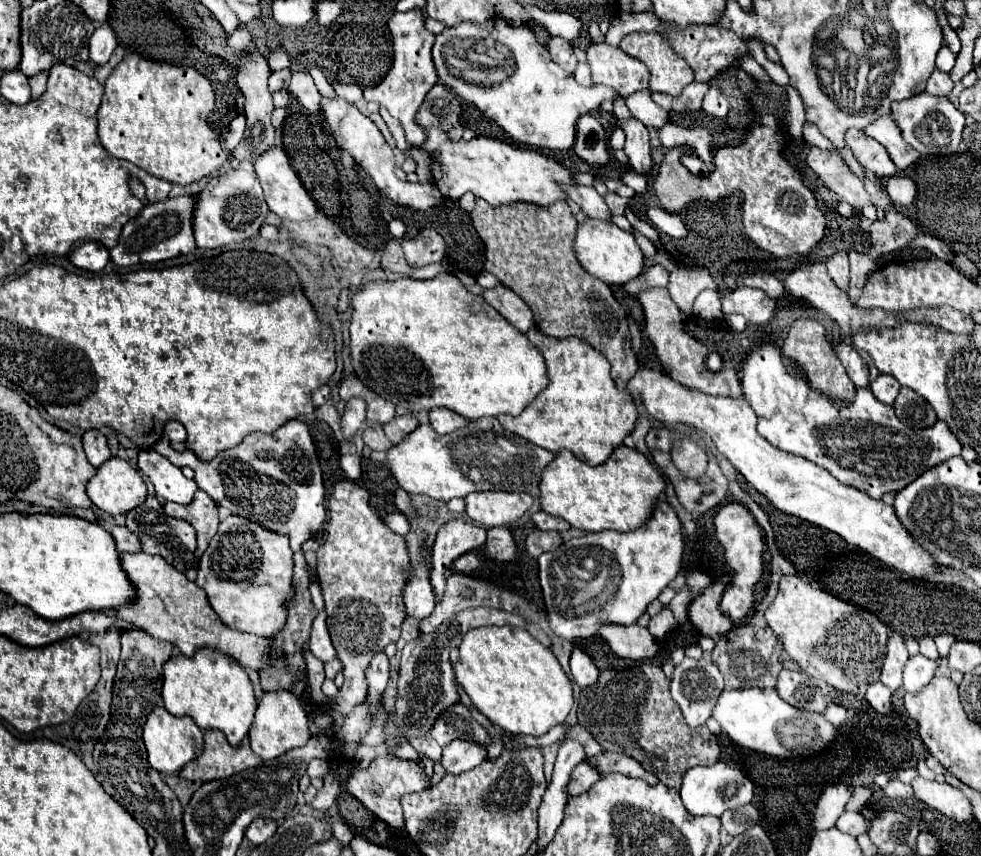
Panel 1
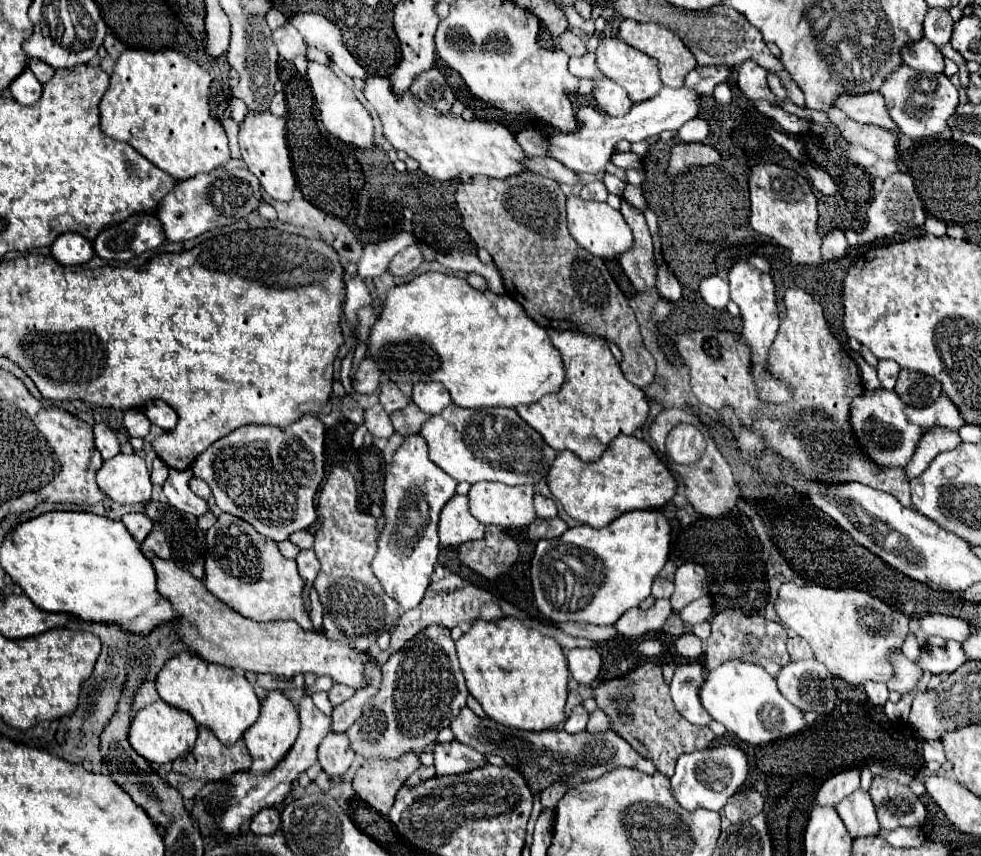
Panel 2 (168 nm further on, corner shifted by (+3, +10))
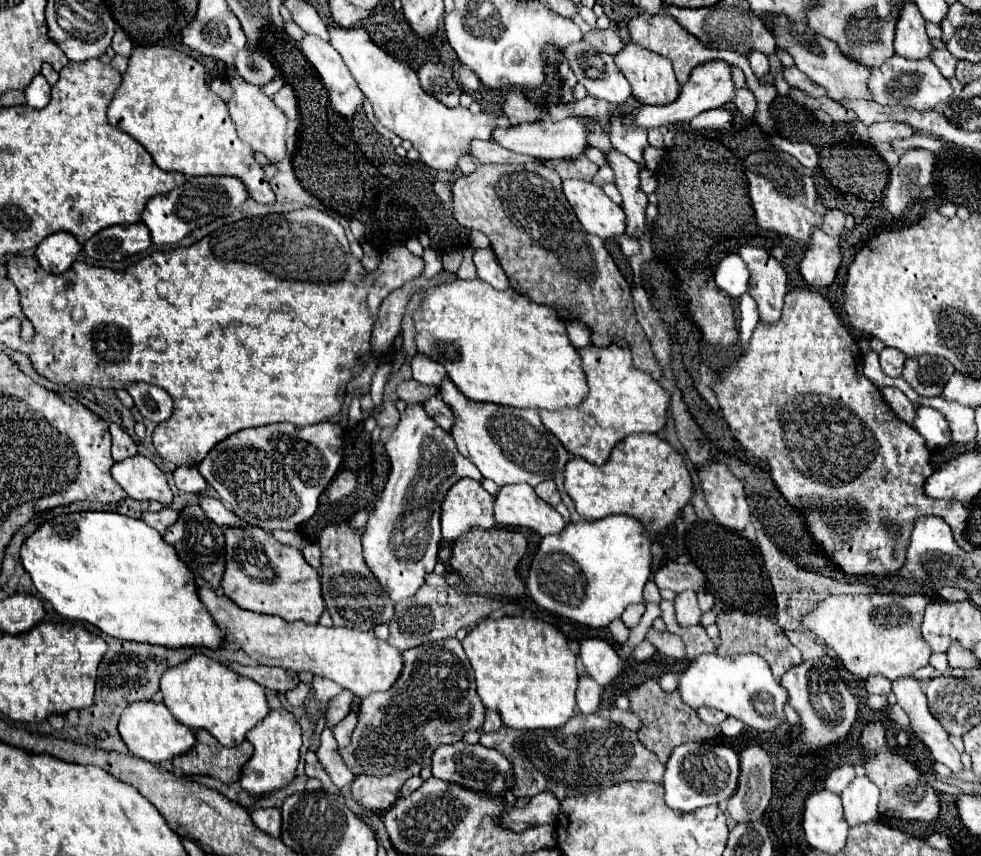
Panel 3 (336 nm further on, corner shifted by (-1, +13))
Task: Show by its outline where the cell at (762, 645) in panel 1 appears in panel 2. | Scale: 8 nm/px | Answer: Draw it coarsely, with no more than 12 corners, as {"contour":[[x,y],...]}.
{"contour":[[741,609],[709,619],[705,669],[751,661],[777,677],[789,663],[779,623]]}

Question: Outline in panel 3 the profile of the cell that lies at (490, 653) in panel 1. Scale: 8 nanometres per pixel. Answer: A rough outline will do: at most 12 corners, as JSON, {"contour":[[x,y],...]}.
{"contour":[[553,624],[465,636],[481,702],[517,730],[575,714],[577,656]]}

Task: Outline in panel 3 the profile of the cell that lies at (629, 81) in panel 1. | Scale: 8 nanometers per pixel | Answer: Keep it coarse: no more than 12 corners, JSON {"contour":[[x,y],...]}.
{"contour":[[627,42],[615,64],[641,104],[679,94],[671,62]]}

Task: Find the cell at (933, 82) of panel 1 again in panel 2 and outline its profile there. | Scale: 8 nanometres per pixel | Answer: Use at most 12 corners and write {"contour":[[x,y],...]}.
{"contour":[[929,39],[905,45],[901,57],[919,73],[943,73]]}

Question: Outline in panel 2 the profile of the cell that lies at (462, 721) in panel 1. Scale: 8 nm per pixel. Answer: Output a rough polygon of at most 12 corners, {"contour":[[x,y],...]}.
{"contour":[[479,719],[451,723],[457,739],[499,755],[533,793],[567,789],[617,769],[655,765],[619,733],[521,731]]}

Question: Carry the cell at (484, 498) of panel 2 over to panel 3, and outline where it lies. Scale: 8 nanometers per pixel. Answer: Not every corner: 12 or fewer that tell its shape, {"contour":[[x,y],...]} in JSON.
{"contour":[[529,484],[495,494],[499,526],[521,526],[541,536],[567,522]]}

